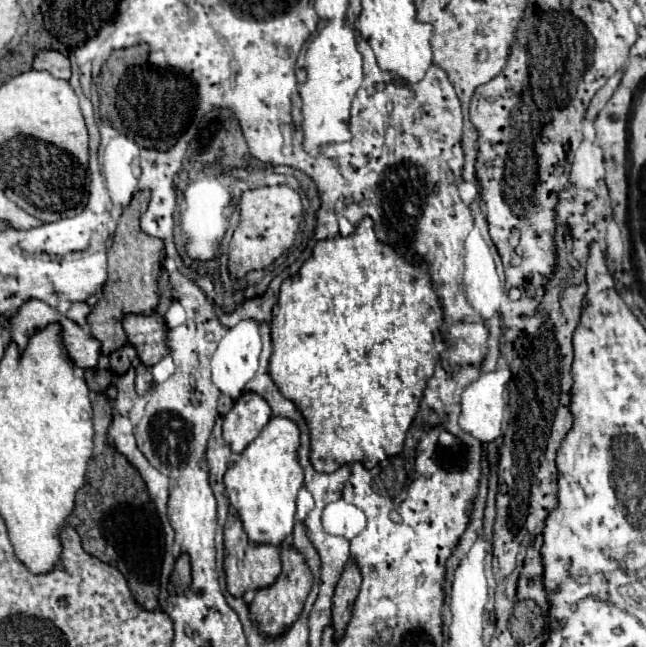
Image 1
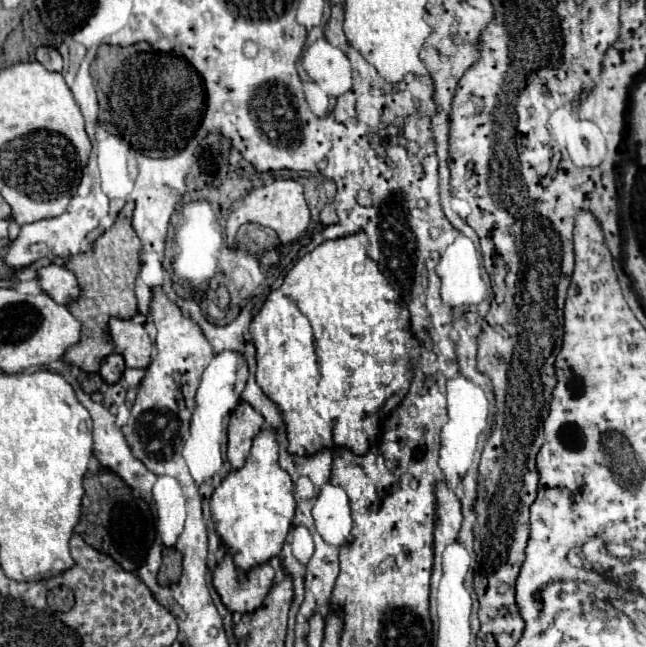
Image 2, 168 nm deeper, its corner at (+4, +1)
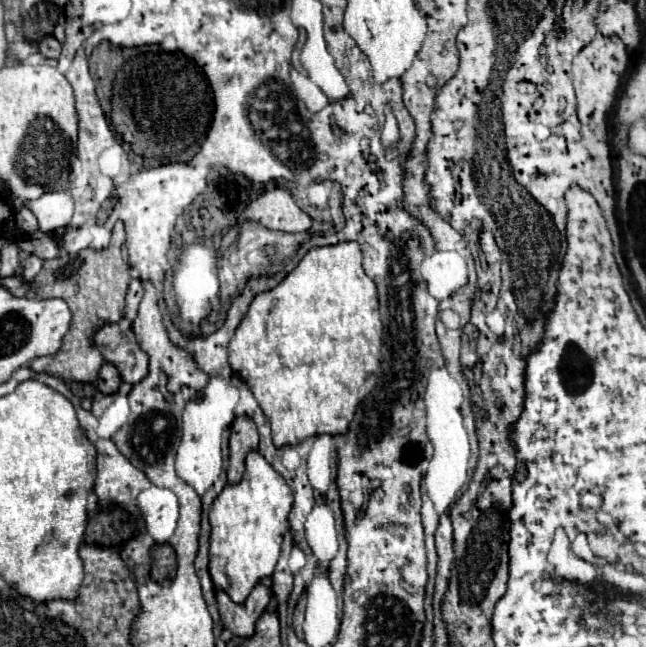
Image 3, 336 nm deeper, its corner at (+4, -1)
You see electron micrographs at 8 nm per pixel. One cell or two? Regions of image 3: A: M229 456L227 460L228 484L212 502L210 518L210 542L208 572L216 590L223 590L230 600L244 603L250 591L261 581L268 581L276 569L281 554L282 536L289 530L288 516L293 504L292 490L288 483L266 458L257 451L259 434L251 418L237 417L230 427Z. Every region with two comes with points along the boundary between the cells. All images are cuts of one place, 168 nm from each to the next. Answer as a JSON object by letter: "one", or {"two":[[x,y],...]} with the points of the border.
{"A":{"two":[[256,450],[252,449],[245,456],[241,477],[235,483],[228,483]]}}

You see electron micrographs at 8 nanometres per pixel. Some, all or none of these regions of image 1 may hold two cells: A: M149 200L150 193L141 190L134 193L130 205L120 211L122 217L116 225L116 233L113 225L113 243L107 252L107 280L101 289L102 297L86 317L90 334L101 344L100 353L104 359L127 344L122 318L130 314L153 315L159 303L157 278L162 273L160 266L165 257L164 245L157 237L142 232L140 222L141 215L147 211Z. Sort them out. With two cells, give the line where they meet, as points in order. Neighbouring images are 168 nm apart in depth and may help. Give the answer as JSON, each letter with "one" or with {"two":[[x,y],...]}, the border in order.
{"A":"one"}

